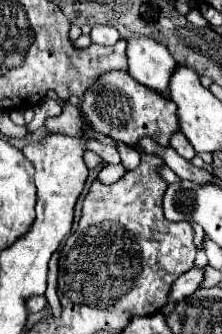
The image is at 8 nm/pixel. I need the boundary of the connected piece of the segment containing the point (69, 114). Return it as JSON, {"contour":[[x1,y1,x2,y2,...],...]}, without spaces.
{"contour":[[69,100,63,102,63,112,55,118,47,118,45,120,45,128,49,132,63,132,63,134,79,134,85,130,81,118,79,118,79,110,77,106,73,106]]}

